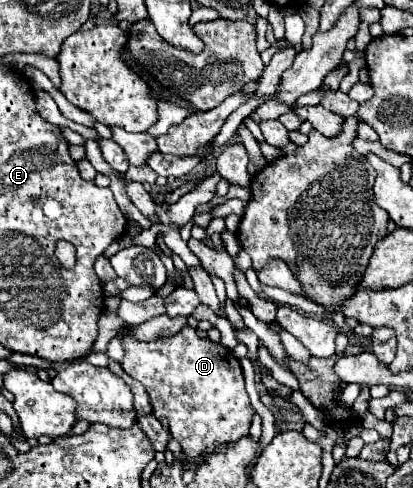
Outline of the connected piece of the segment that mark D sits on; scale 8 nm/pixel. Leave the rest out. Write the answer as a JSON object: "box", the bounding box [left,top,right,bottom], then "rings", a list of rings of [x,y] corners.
{"box":[123,325,253,459],"rings":[[[189,325],[173,337],[151,343],[123,339],[123,347],[123,371],[145,385],[153,415],[169,421],[171,437],[179,441],[191,459],[211,453],[219,443],[235,441],[249,433],[253,407],[245,391],[241,365],[229,349],[201,339]]]}

